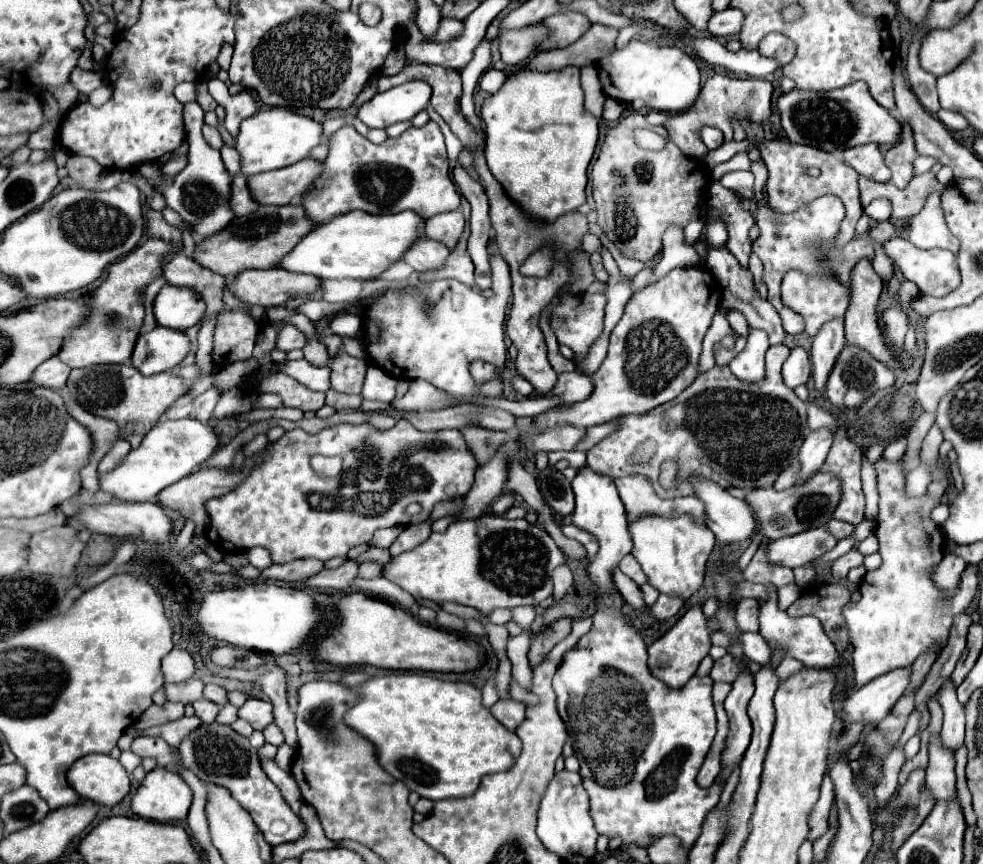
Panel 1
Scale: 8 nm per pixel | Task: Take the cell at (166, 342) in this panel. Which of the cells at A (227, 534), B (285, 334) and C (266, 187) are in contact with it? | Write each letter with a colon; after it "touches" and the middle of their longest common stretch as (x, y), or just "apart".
A: apart
B: apart
C: apart

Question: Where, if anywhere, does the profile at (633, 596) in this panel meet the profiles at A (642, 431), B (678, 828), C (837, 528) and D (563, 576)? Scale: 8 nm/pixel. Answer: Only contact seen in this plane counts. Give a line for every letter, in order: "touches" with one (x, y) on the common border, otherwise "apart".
A: apart
B: touches (616, 588)
C: apart
D: apart

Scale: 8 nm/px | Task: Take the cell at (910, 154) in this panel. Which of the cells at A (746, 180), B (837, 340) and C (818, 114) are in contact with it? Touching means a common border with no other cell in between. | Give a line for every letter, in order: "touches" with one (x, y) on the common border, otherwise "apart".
A: apart
B: apart
C: touches (898, 134)

